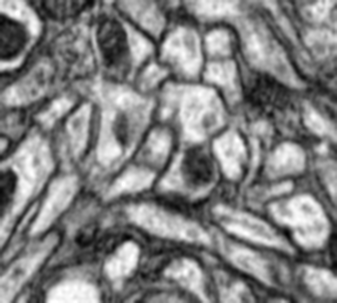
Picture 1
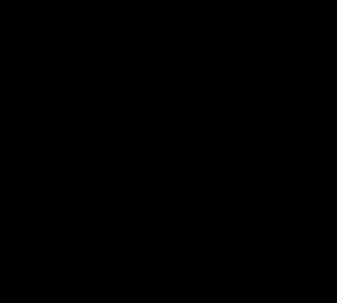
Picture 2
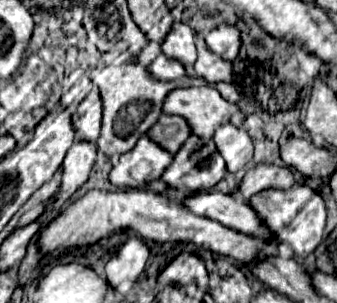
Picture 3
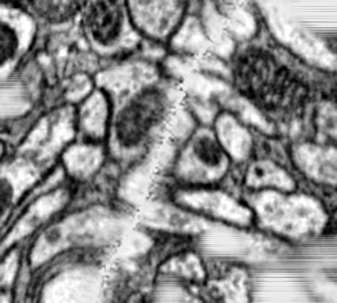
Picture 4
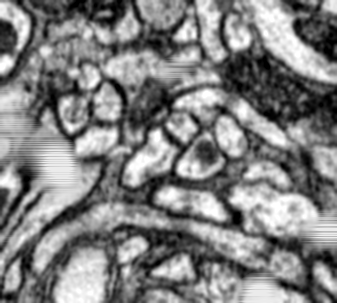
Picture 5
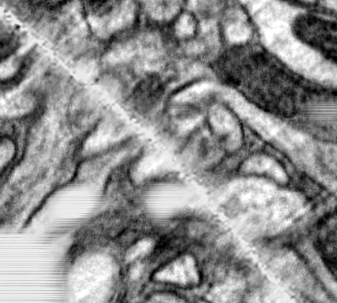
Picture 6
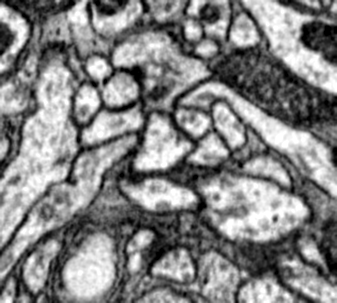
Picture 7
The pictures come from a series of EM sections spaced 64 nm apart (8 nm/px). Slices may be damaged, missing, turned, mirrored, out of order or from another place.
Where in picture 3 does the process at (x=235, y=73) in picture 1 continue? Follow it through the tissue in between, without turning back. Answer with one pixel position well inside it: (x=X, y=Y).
(x=213, y=69)

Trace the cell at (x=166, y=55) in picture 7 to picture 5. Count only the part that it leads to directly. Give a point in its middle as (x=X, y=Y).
(x=144, y=78)

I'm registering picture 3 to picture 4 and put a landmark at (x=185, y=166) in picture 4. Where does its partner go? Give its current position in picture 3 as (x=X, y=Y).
(x=179, y=168)

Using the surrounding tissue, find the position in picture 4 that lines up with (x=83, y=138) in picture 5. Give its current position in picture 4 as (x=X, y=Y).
(x=78, y=143)

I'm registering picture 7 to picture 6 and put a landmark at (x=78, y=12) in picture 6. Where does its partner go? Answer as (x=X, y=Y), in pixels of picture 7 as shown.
(x=82, y=16)

